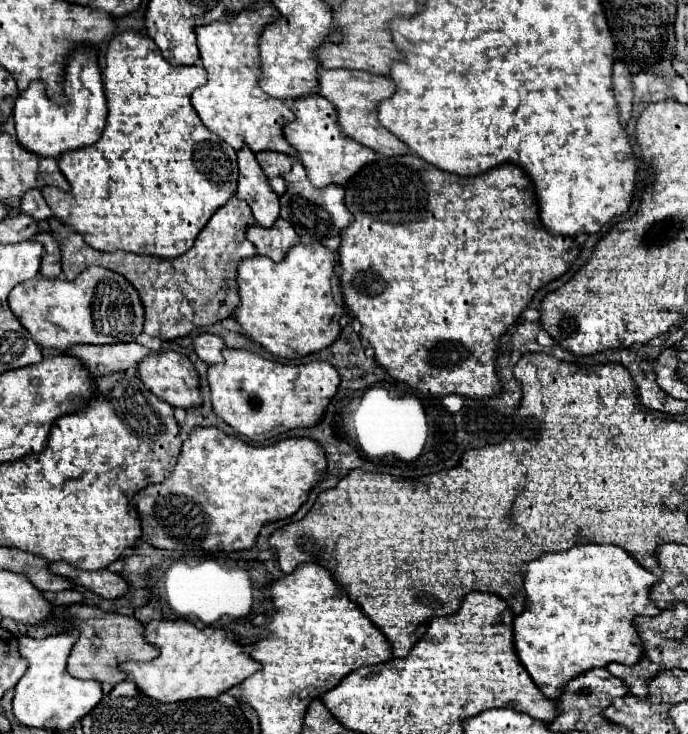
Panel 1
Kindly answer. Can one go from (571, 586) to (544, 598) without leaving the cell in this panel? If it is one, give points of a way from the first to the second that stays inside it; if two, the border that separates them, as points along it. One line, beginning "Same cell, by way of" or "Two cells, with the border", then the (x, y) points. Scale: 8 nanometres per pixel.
Same cell, by way of (561, 589)

